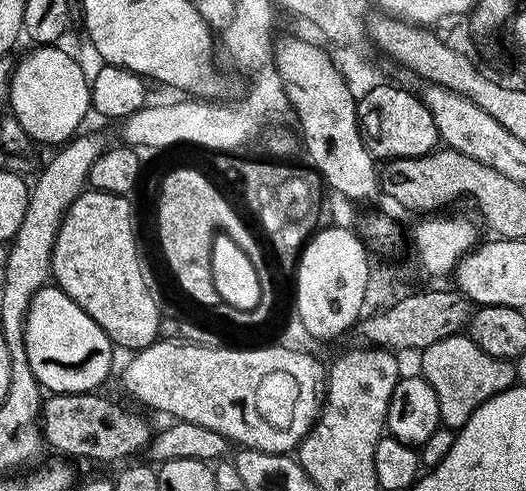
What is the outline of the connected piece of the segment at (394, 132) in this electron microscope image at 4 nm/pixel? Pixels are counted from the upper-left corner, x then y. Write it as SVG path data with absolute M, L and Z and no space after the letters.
M385 82L370 91L356 105L356 117L360 123L360 136L364 146L377 161L387 162L402 158L418 158L433 151L441 143L434 118L415 91L395 88L391 82Z

